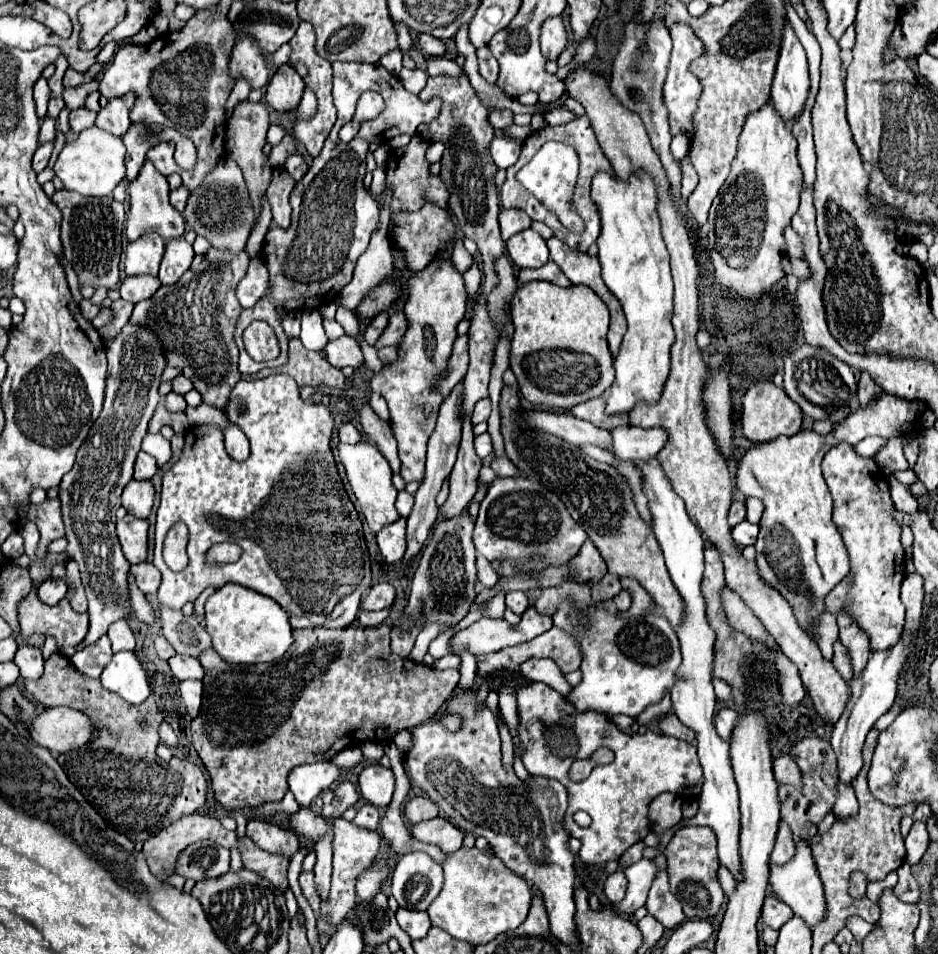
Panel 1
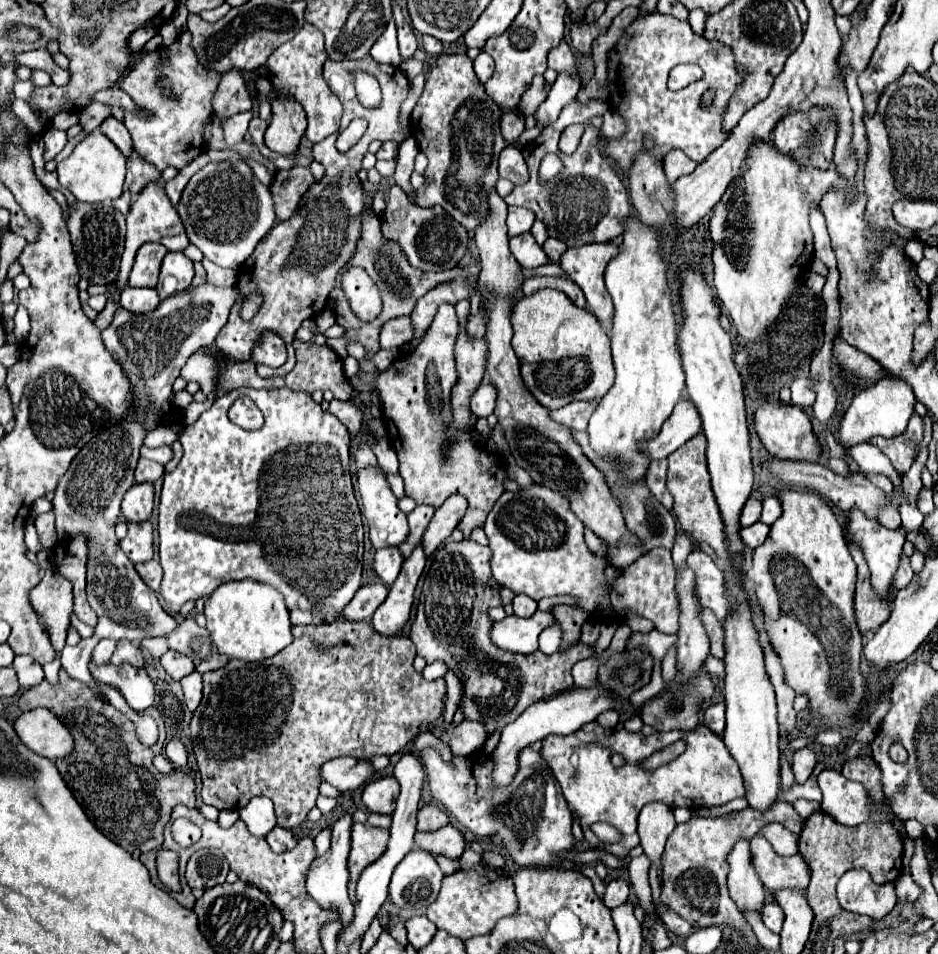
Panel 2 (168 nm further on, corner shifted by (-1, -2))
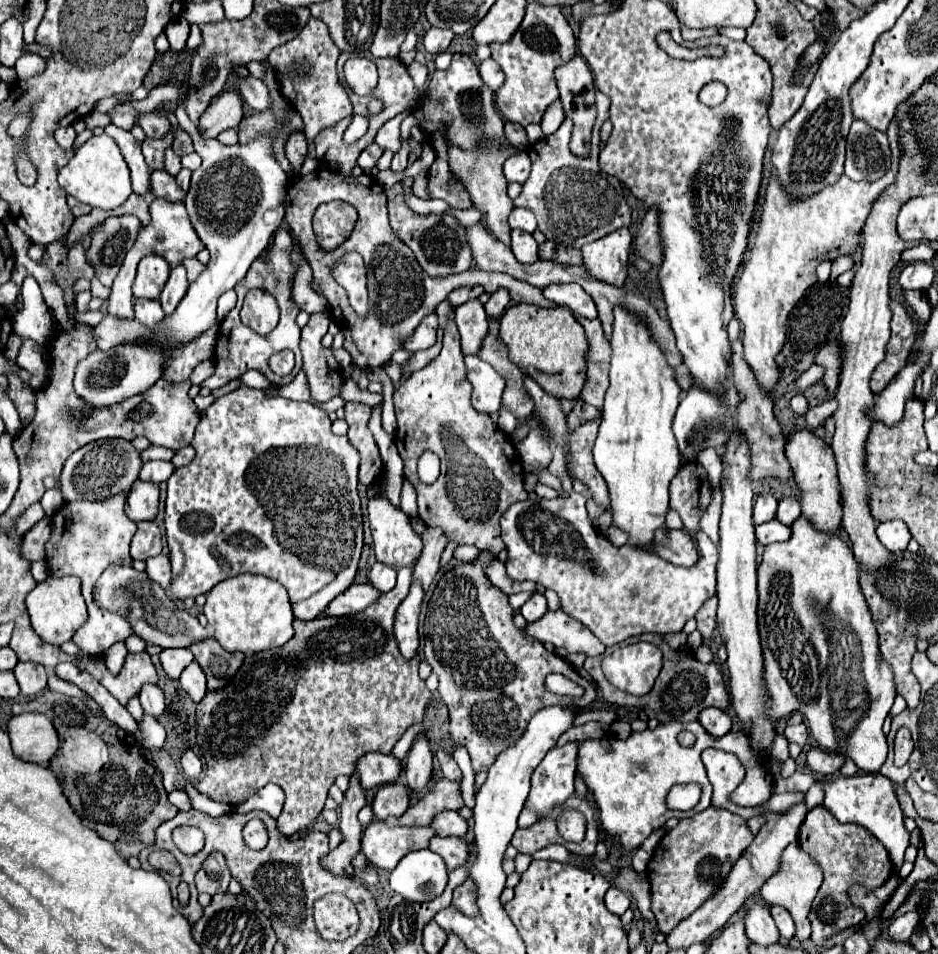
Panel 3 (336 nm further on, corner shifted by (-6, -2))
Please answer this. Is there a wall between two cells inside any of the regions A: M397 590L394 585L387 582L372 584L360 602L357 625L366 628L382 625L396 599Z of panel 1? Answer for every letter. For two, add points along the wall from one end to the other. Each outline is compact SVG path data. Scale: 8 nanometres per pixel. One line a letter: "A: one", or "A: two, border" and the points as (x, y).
A: two, border (388, 608), (376, 611), (360, 611)

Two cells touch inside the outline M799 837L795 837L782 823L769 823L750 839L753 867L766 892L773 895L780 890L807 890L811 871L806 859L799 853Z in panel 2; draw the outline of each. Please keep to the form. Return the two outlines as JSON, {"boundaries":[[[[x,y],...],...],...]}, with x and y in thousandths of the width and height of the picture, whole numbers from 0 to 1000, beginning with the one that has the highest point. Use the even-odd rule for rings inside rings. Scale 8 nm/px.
{"boundaries":[[[[820,863],[809,872],[832,897],[844,897],[852,893],[851,881],[834,863]]],[[[811,874],[799,882],[803,909],[817,935],[824,938],[832,933],[860,933],[865,913],[852,893],[844,897],[832,897]]]]}

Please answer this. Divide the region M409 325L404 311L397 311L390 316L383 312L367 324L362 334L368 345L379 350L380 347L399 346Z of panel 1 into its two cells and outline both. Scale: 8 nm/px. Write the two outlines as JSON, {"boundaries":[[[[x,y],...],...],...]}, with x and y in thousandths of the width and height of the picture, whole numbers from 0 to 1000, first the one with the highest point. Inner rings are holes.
{"boundaries":[[[[431,326],[419,328],[414,331],[414,334],[415,340],[410,344],[410,347],[408,347],[401,362],[399,362],[402,367],[410,363],[425,363],[437,341],[437,336],[434,335]]],[[[412,327],[405,328],[394,336],[394,340],[391,340],[391,343],[389,343],[386,348],[388,357],[390,357],[392,362],[401,362],[414,340],[414,329]]]]}

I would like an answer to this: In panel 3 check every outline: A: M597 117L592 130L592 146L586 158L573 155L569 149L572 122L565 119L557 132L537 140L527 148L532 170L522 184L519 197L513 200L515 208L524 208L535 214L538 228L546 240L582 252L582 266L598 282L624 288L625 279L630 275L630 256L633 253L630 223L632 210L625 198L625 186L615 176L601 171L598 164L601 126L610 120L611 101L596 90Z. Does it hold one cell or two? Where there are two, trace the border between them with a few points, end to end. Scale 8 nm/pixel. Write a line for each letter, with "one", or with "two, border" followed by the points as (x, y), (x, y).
A: two, border (628, 228), (622, 226), (603, 237), (586, 243), (579, 249)

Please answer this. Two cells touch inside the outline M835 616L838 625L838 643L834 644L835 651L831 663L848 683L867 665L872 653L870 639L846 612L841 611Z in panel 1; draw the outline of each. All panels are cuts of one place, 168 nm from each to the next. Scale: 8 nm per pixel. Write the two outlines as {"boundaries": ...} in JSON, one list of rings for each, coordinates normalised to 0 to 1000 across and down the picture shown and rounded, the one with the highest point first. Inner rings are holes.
{"boundaries":[[[[897,640],[890,646],[893,655],[893,674],[904,680],[908,692],[908,702],[912,708],[916,706],[917,702],[924,697],[930,684],[928,670],[902,642]]],[[[896,674],[889,675],[889,679],[890,682],[888,691],[886,691],[886,695],[891,700],[894,708],[897,708],[897,710],[899,710],[899,712],[901,712],[904,716],[912,708],[908,702],[909,699],[906,683]]]]}

